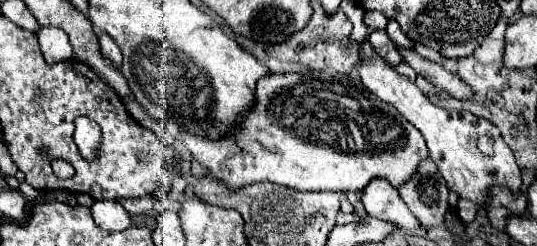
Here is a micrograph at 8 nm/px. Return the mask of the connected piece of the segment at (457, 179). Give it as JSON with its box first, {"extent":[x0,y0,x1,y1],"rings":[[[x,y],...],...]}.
{"extent":[359,41,521,207],"rings":[[[363,41],[361,49],[363,57],[359,61],[359,77],[363,85],[381,101],[393,105],[413,127],[421,131],[429,149],[429,157],[441,169],[449,189],[453,189],[463,199],[475,201],[479,207],[487,203],[487,195],[493,185],[503,185],[513,193],[519,193],[521,169],[517,167],[511,149],[505,145],[499,129],[493,123],[475,117],[469,111],[447,111],[433,105],[409,77],[399,75],[389,63],[385,63],[373,51],[369,41]]]}

